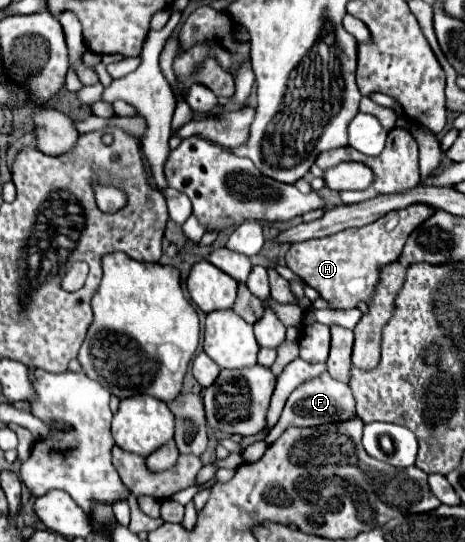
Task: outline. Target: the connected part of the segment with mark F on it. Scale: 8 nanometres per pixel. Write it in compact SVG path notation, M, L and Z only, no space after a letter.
M327 371L313 379L307 381L303 385L299 385L287 399L285 409L277 421L277 425L271 429L271 433L267 435L267 443L271 445L287 427L313 427L313 425L325 425L325 423L335 423L335 421L345 421L349 417L355 415L355 401L351 395L351 389L347 383L341 383L337 379L333 379Z

